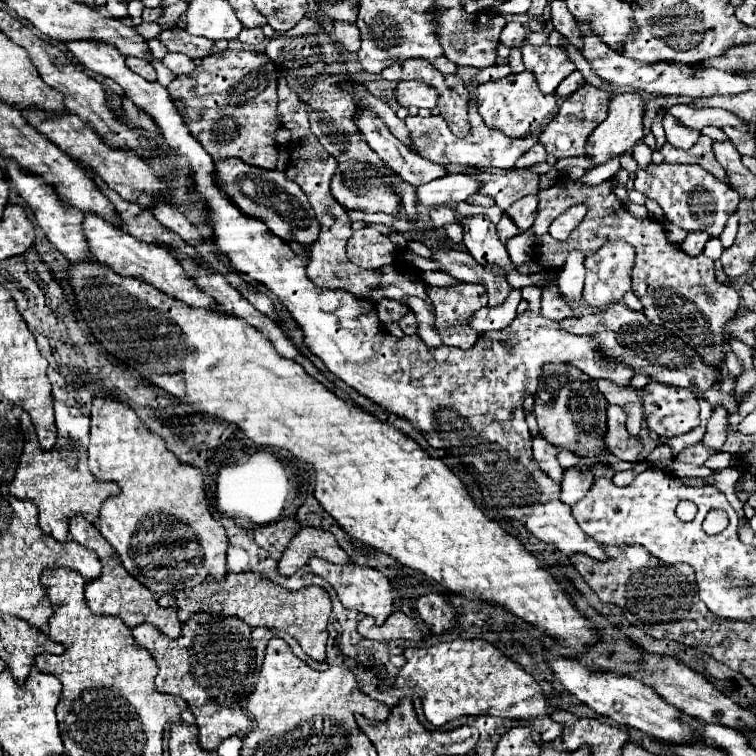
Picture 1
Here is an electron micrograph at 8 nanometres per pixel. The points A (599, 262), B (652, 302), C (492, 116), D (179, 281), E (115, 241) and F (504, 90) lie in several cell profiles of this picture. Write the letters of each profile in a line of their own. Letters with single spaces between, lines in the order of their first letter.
A
B
C F
D E

